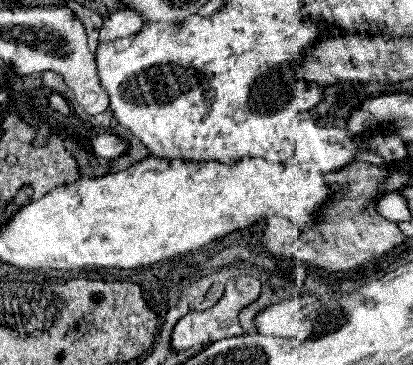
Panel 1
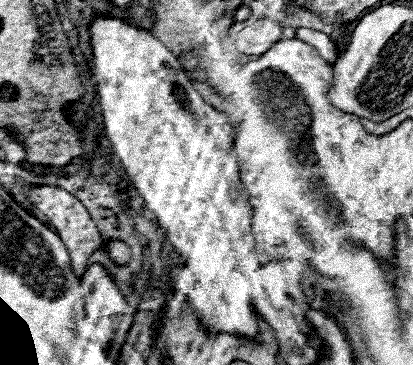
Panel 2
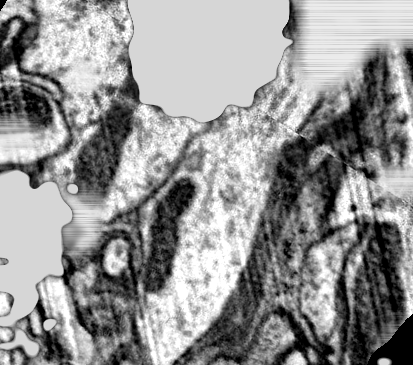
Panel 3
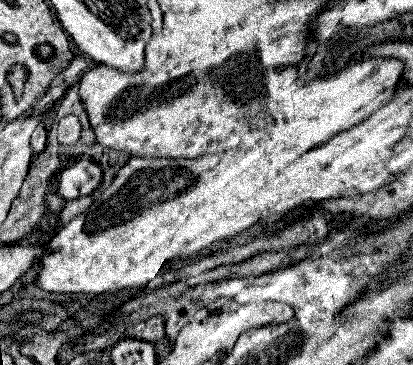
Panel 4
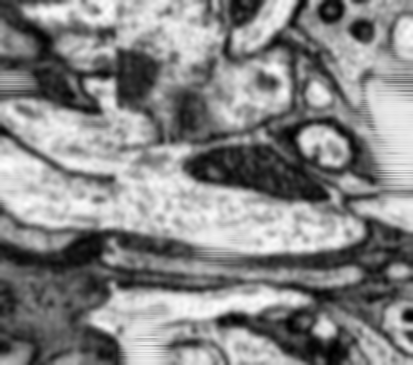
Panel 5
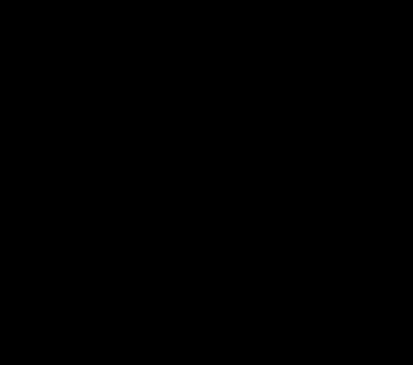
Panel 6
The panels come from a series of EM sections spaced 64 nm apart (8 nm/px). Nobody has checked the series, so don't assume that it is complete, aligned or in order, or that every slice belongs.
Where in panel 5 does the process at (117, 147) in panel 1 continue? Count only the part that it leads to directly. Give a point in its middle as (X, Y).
(318, 143)

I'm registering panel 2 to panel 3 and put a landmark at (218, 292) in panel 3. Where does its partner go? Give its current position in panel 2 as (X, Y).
(123, 126)

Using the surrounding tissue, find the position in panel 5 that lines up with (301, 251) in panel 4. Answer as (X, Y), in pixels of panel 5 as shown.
(136, 278)

